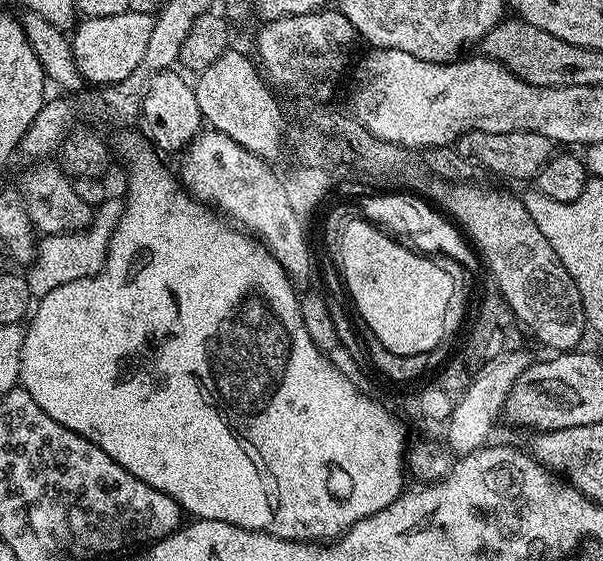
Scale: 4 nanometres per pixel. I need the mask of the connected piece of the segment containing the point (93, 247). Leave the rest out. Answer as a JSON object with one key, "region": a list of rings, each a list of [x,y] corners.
{"region":[[[107,196],[106,202],[94,209],[94,217],[84,229],[77,233],[51,233],[41,238],[34,254],[34,260],[25,272],[25,279],[30,288],[31,298],[40,299],[48,295],[48,291],[56,291],[56,287],[64,287],[66,283],[76,283],[78,279],[96,275],[104,267],[110,240],[115,227],[122,218],[123,202]]]}

